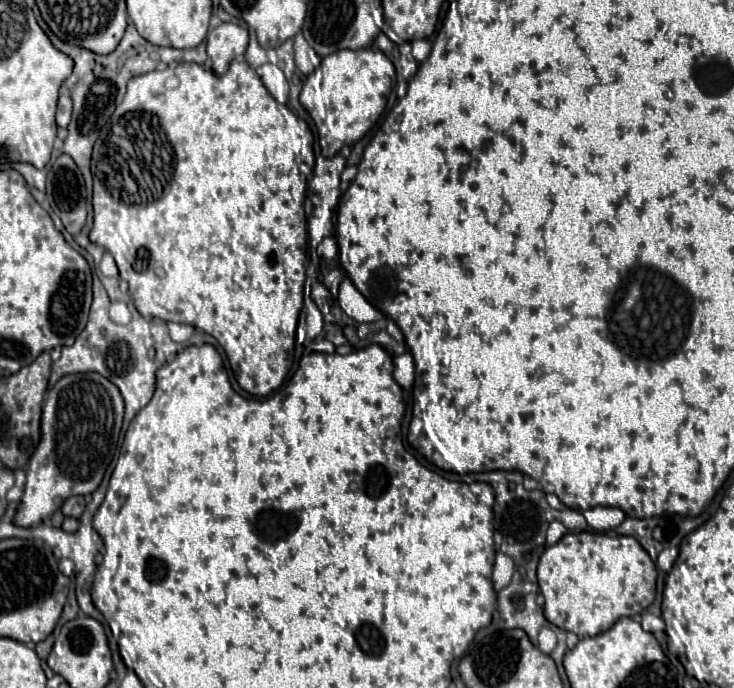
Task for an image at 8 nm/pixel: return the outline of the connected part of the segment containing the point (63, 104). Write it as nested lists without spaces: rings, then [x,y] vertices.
[[[61,94],[59,96],[59,106],[57,106],[57,126],[67,128],[69,120],[71,120],[71,98]]]

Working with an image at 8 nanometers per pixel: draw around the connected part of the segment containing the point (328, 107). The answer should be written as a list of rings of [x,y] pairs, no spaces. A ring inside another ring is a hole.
[[[379,48],[339,50],[339,52],[333,52],[321,60],[317,70],[311,76],[307,76],[299,100],[317,126],[323,156],[335,156],[343,146],[355,144],[357,140],[361,140],[369,132],[369,128],[379,120],[381,112],[385,110],[387,94],[391,90],[393,80],[395,80],[395,68],[393,68],[391,60]]]

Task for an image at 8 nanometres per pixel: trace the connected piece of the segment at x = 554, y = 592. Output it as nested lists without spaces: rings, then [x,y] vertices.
[[[567,532],[557,544],[547,546],[537,566],[539,590],[545,596],[545,618],[579,638],[609,630],[623,616],[639,616],[655,600],[657,570],[649,554],[633,536],[609,536],[601,532]]]

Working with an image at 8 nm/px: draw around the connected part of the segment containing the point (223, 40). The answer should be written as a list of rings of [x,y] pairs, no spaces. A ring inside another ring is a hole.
[[[219,24],[207,34],[207,56],[213,62],[213,72],[225,74],[231,60],[245,54],[247,28],[237,24]]]

